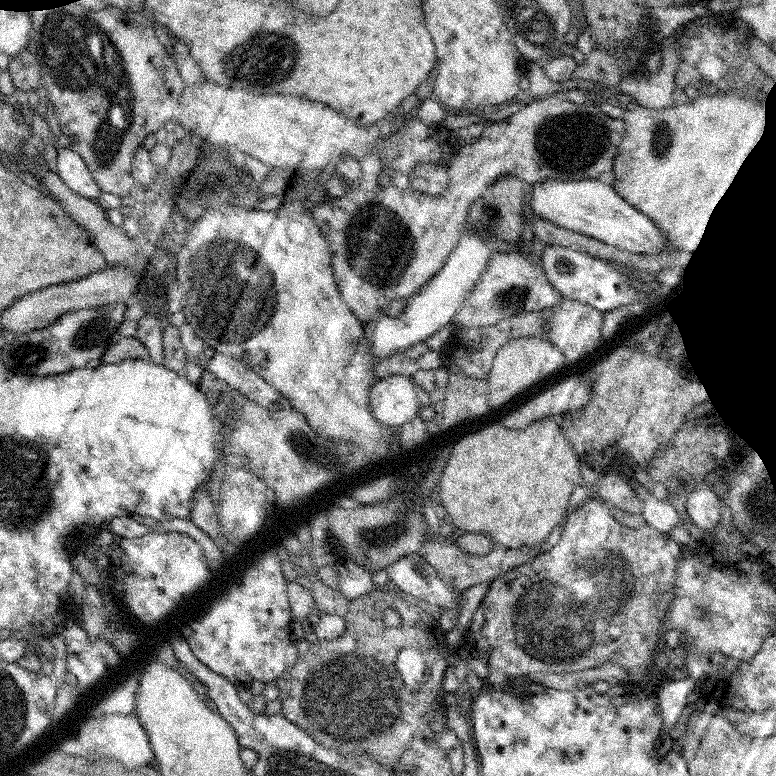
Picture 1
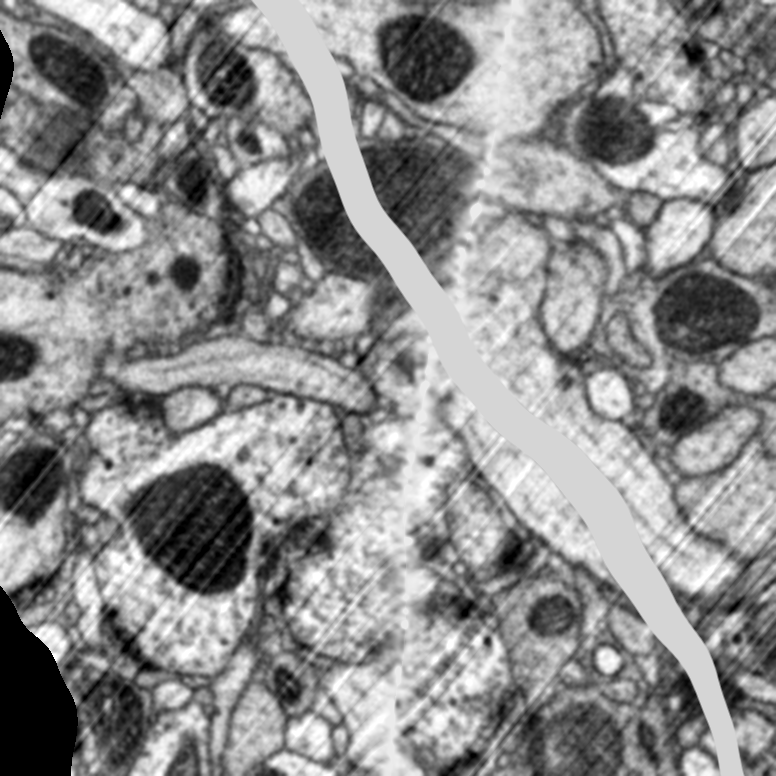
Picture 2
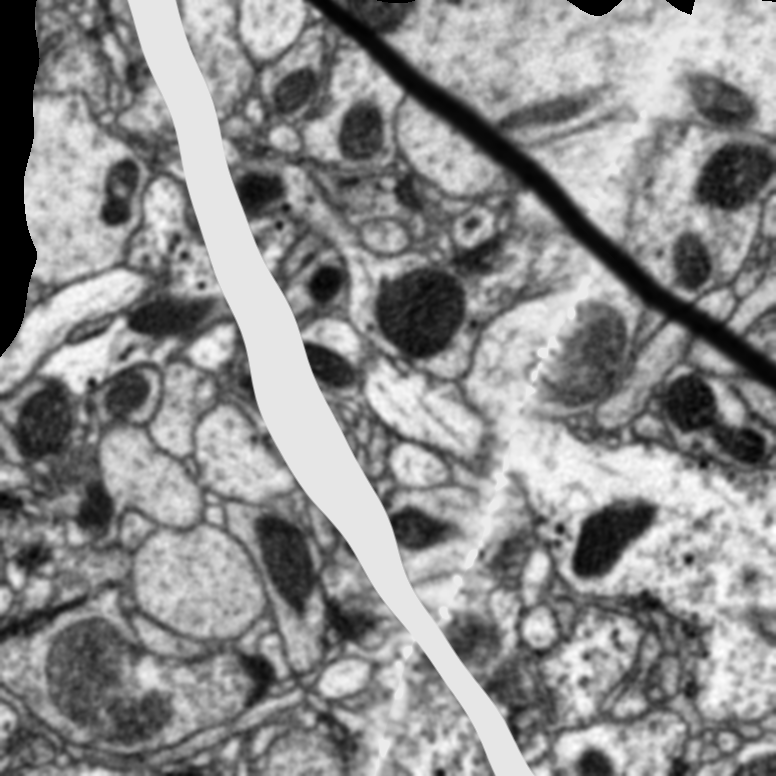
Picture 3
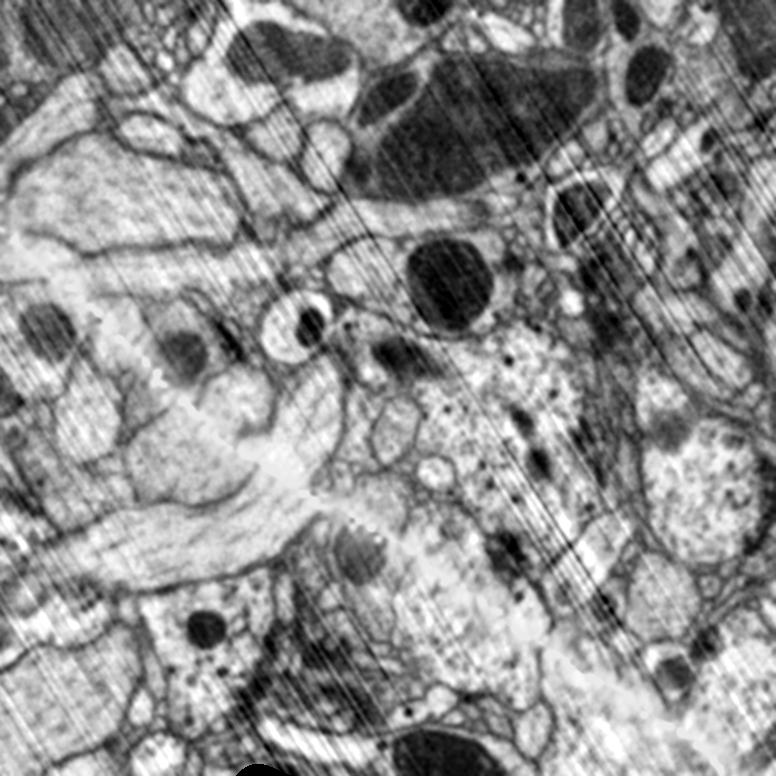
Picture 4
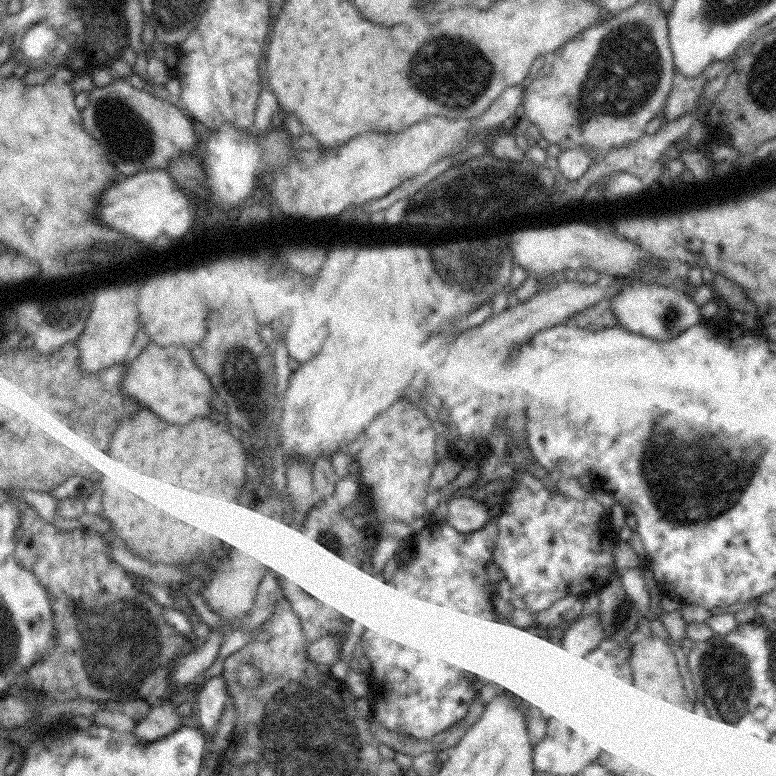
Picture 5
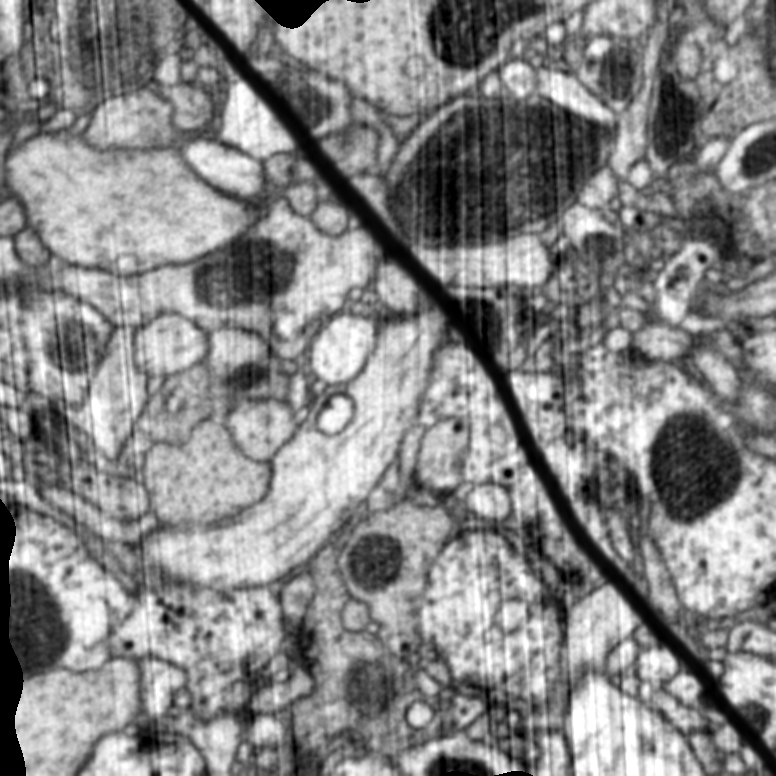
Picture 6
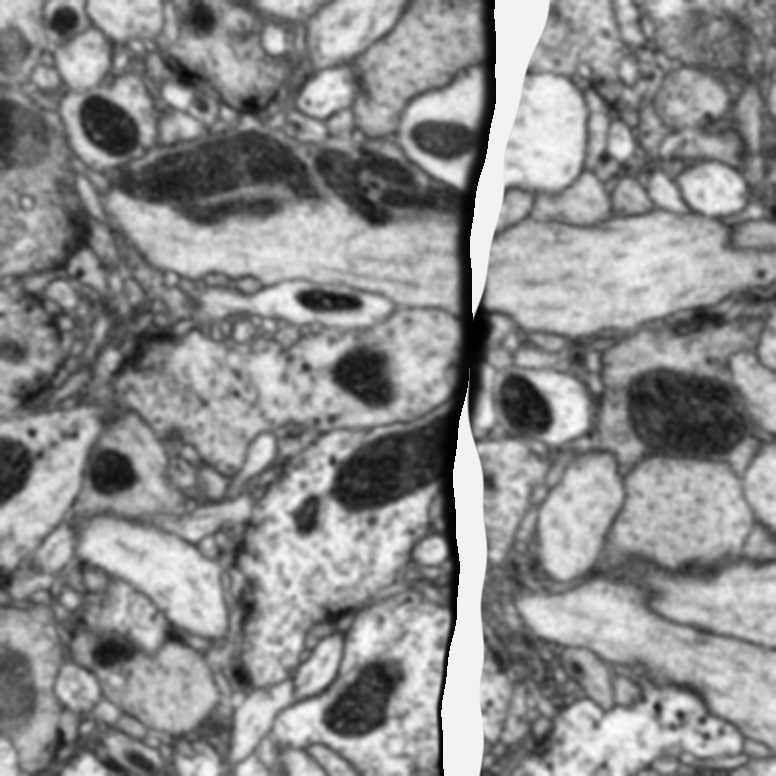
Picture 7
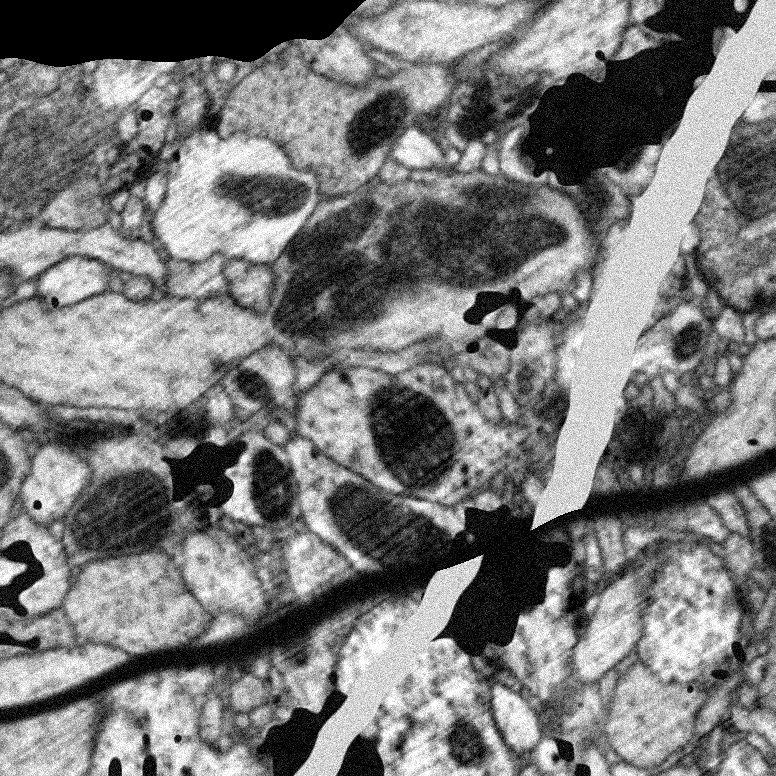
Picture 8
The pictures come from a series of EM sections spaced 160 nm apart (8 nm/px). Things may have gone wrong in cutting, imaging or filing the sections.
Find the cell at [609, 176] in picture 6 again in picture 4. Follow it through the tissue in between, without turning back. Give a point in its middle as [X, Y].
[571, 156]

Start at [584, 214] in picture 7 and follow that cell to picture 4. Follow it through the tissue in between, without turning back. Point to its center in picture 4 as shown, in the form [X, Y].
[282, 137]

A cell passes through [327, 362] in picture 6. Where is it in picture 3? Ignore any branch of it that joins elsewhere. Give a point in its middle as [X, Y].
[411, 466]

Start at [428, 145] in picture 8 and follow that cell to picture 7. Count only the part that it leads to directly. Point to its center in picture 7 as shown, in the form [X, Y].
[333, 89]

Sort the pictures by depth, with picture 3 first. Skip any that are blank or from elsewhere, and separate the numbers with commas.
3, 1, 5, 2, 6, 4, 8, 7

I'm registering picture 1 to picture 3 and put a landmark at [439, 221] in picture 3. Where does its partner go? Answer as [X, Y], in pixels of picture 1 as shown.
[370, 150]

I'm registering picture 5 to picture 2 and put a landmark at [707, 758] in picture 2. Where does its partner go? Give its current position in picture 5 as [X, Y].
[172, 754]

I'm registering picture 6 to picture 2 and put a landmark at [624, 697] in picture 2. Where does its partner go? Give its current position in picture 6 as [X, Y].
[319, 645]

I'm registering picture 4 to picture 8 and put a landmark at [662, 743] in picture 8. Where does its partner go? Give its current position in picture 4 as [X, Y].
[671, 612]

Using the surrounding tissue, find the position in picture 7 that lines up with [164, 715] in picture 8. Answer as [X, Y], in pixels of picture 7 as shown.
[649, 668]

